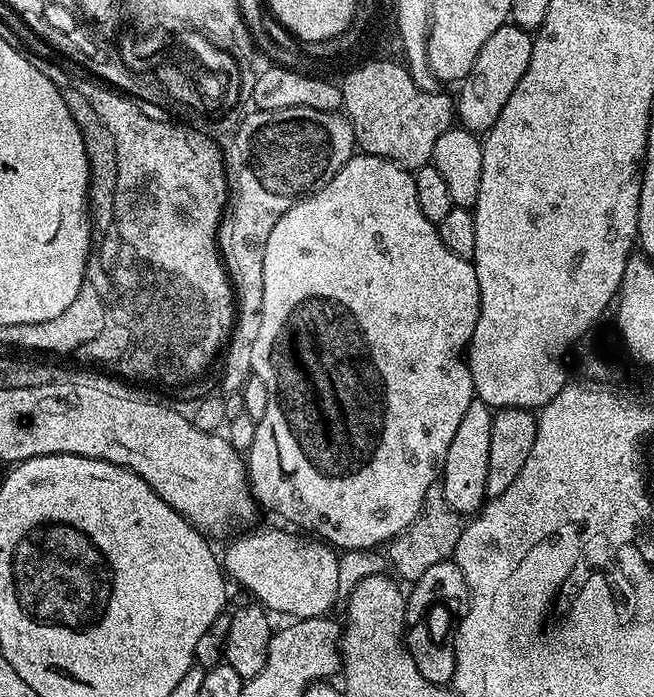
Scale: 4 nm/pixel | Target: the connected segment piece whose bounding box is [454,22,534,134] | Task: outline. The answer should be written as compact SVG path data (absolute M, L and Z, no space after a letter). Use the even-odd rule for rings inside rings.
M505 22L501 28L494 30L494 34L490 34L490 38L486 38L482 50L476 55L474 66L459 85L460 100L458 96L454 104L459 123L469 132L487 133L494 122L498 122L502 106L510 102L514 86L520 84L522 74L526 74L530 66L533 39L533 33L521 28L516 22Z

